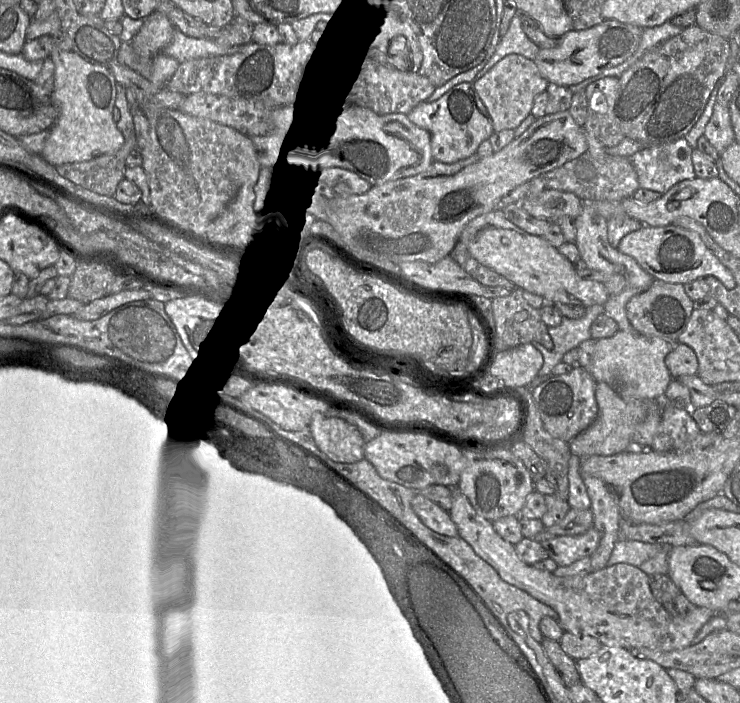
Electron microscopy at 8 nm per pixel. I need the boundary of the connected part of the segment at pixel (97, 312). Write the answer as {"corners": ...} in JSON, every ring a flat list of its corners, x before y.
{"corners":[[146,289,123,290,85,304,72,316,82,320,96,320,124,304,150,298,152,298,152,295]]}

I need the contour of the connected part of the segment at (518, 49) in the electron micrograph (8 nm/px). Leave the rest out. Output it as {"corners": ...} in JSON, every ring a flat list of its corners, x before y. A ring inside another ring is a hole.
{"corners":[[521,13,512,19,509,29,501,39,494,55,477,77,487,73,496,63,509,54,520,54,535,60,540,48,526,35,521,24]]}

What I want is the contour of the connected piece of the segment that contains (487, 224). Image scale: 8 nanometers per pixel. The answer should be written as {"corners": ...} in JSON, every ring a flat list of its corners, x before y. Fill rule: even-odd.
{"corners":[[493,210,469,222,460,234,469,254,515,284,518,289,543,297,549,303,604,305,609,294,603,283,579,277,574,265,544,237,531,235,511,223,503,210]]}

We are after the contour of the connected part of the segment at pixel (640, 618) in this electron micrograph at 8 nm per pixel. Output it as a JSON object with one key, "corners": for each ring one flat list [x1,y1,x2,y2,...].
{"corners":[[453,489,449,513,457,526,458,536,489,563,502,580,555,610,564,632,592,636,602,646,672,651,691,646,698,631,716,614,709,608,697,606,686,616,672,616,653,596,649,576,639,567,625,563,606,566,584,576,558,577,552,572,538,570,524,563,517,556,514,545,504,540,495,531,493,523,478,514,468,498,457,489]]}

